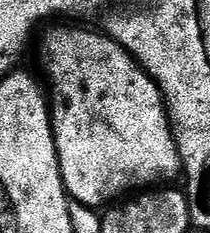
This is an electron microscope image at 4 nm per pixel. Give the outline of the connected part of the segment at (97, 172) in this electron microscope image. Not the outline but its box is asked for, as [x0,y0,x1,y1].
[42,26,183,208]

